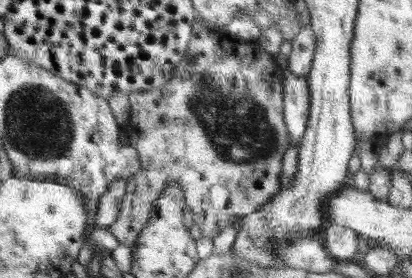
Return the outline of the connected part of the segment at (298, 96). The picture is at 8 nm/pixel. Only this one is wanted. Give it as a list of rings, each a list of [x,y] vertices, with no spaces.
[[[283,70],[284,120],[288,142],[294,147],[302,140],[310,114],[309,87],[306,77],[295,77],[291,70]]]

